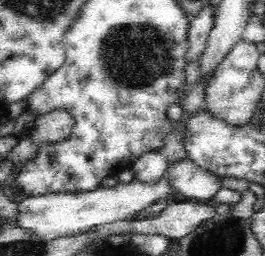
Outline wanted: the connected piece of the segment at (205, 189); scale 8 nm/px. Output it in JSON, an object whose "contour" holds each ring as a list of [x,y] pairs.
{"contour":[[[190,157],[178,159],[167,166],[165,176],[174,193],[181,194],[186,201],[209,204],[216,192],[223,187],[220,177],[201,169]]]}

